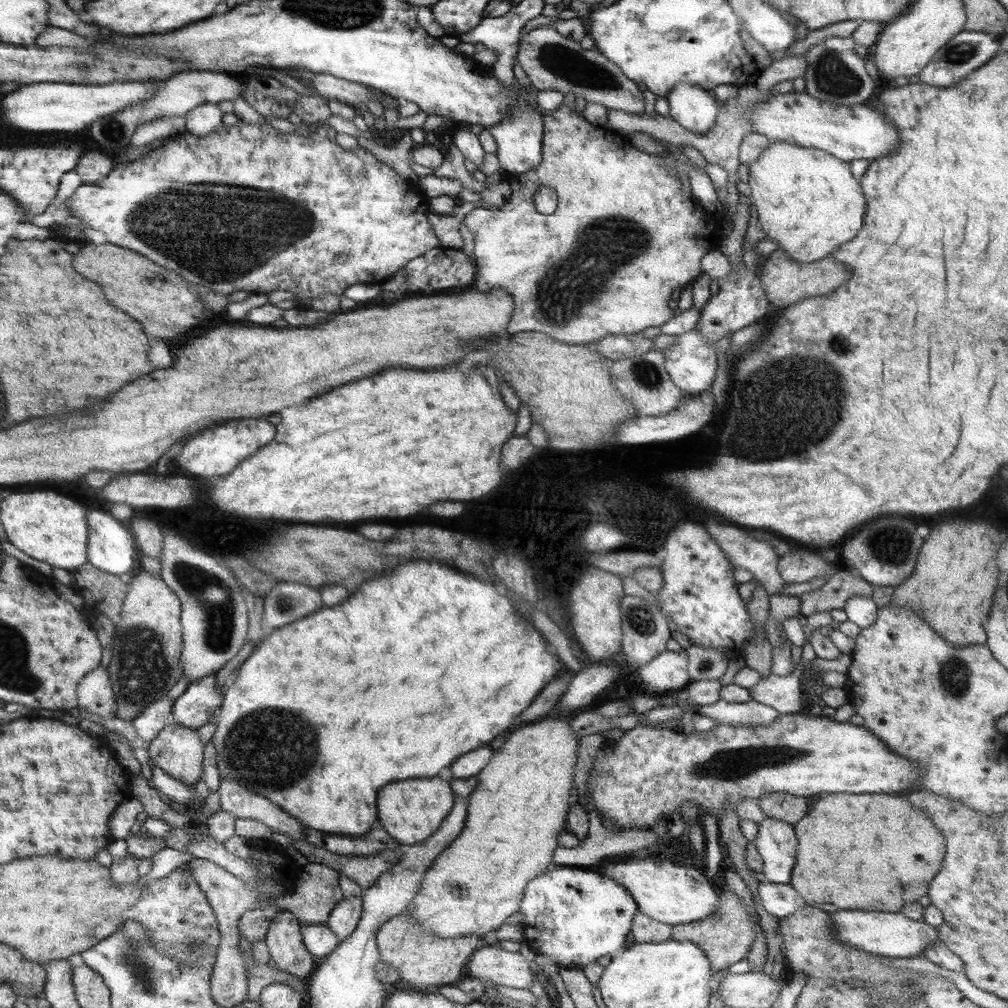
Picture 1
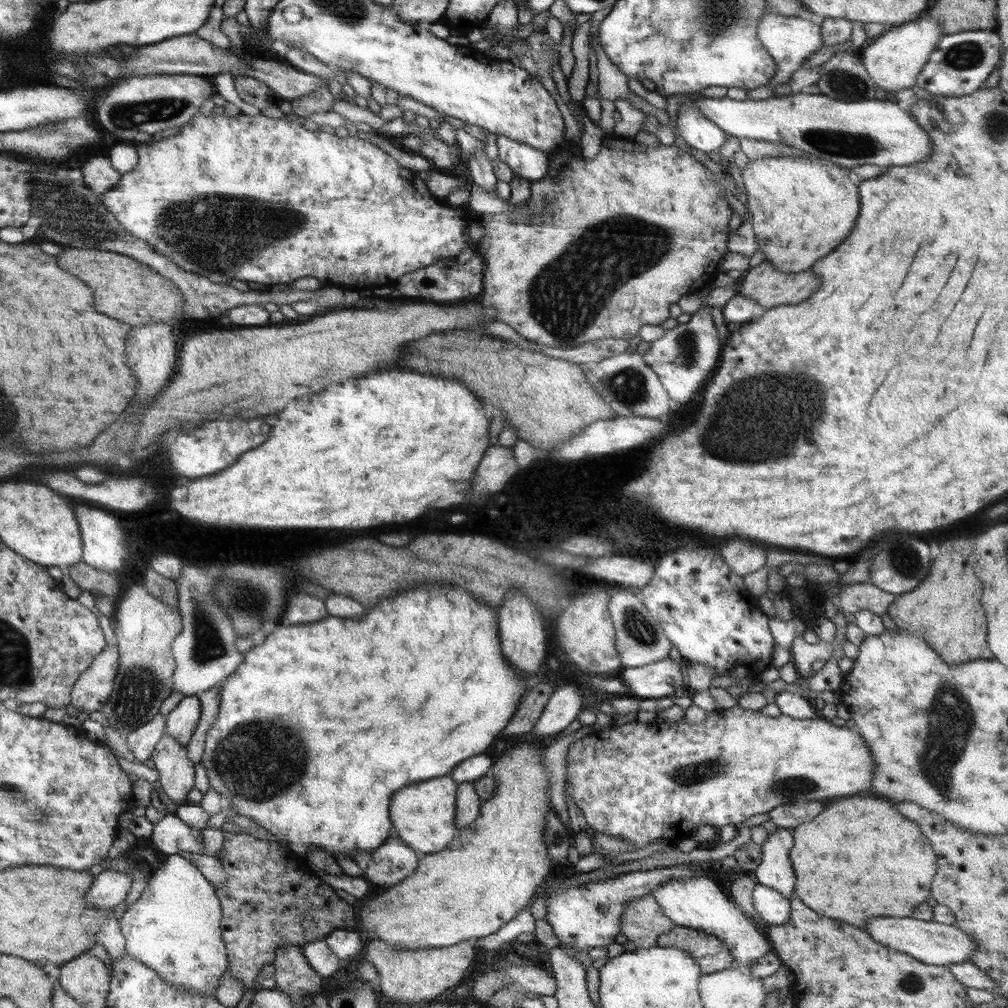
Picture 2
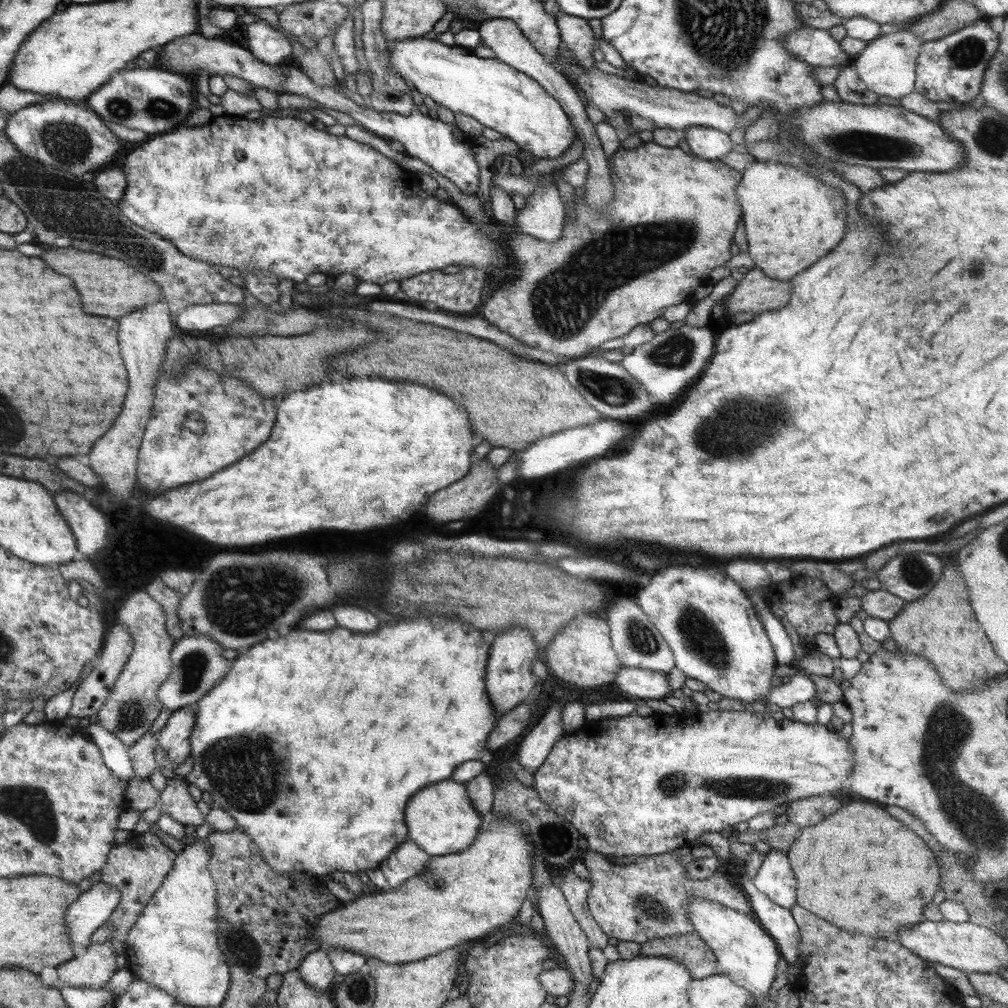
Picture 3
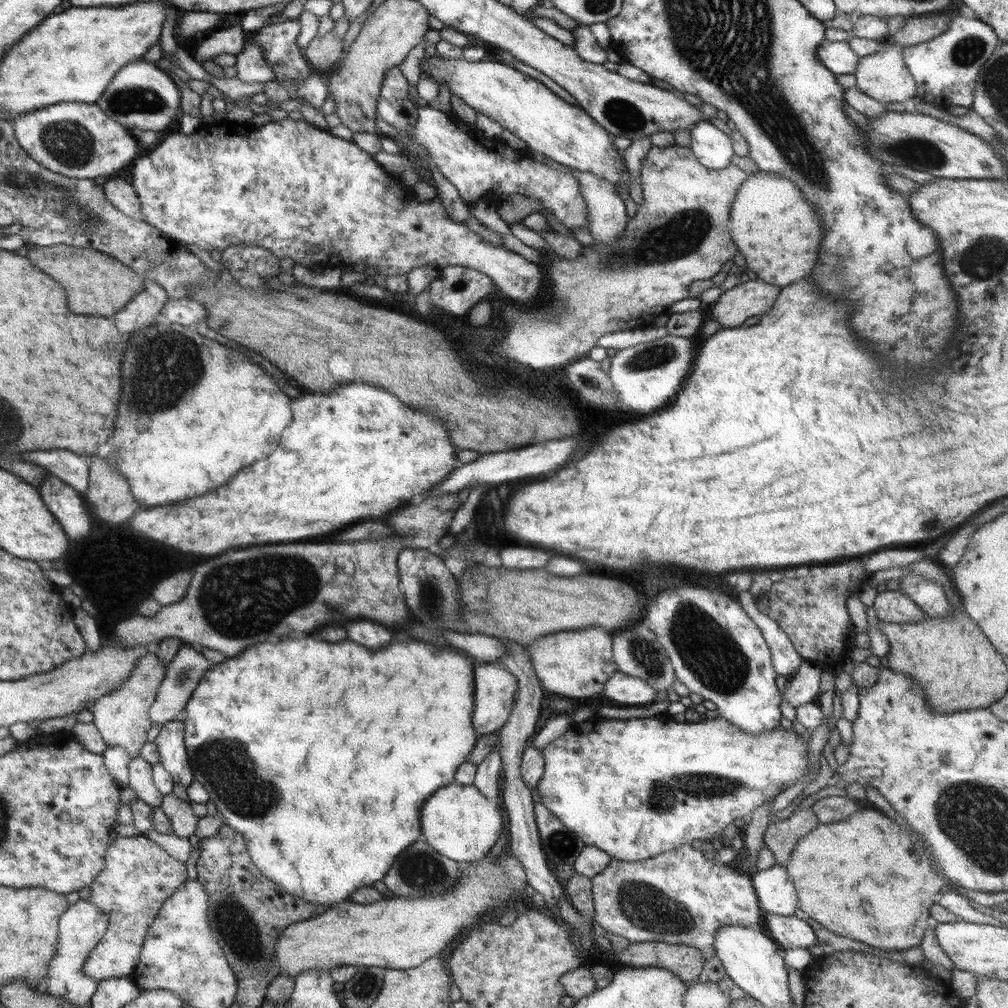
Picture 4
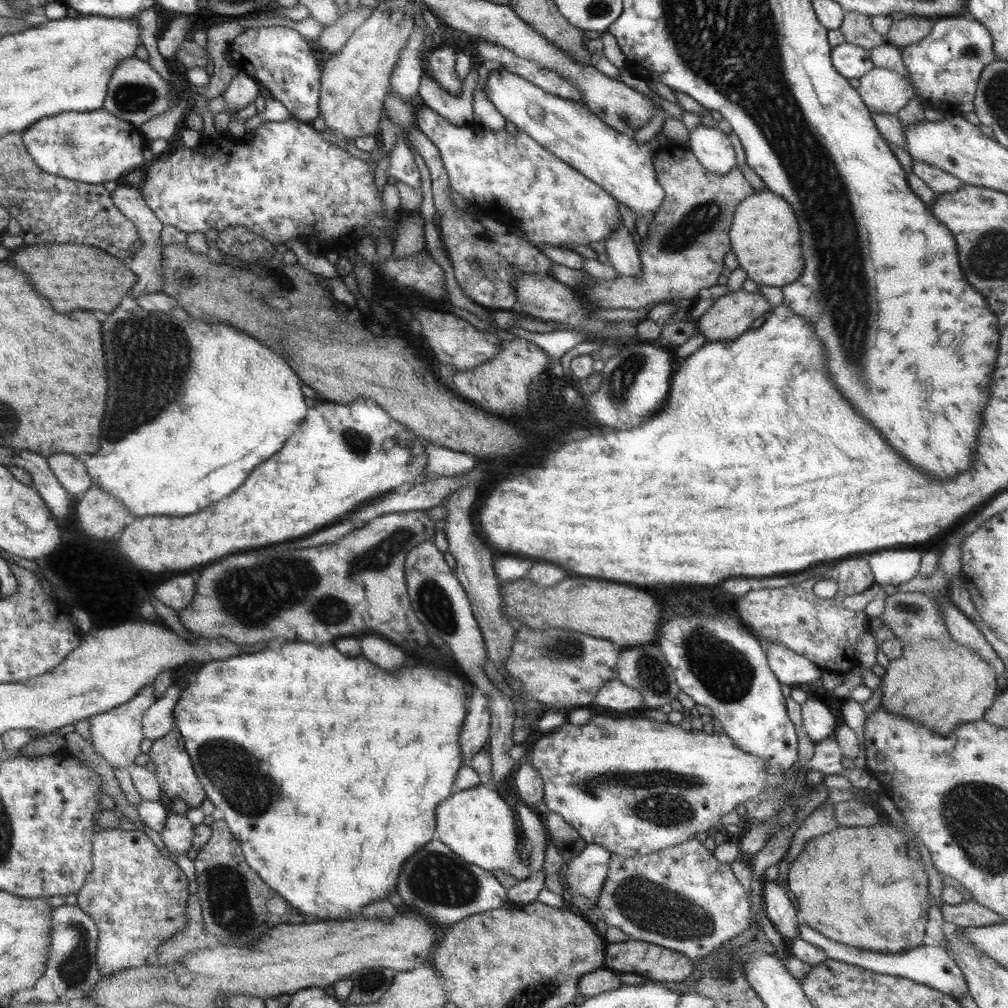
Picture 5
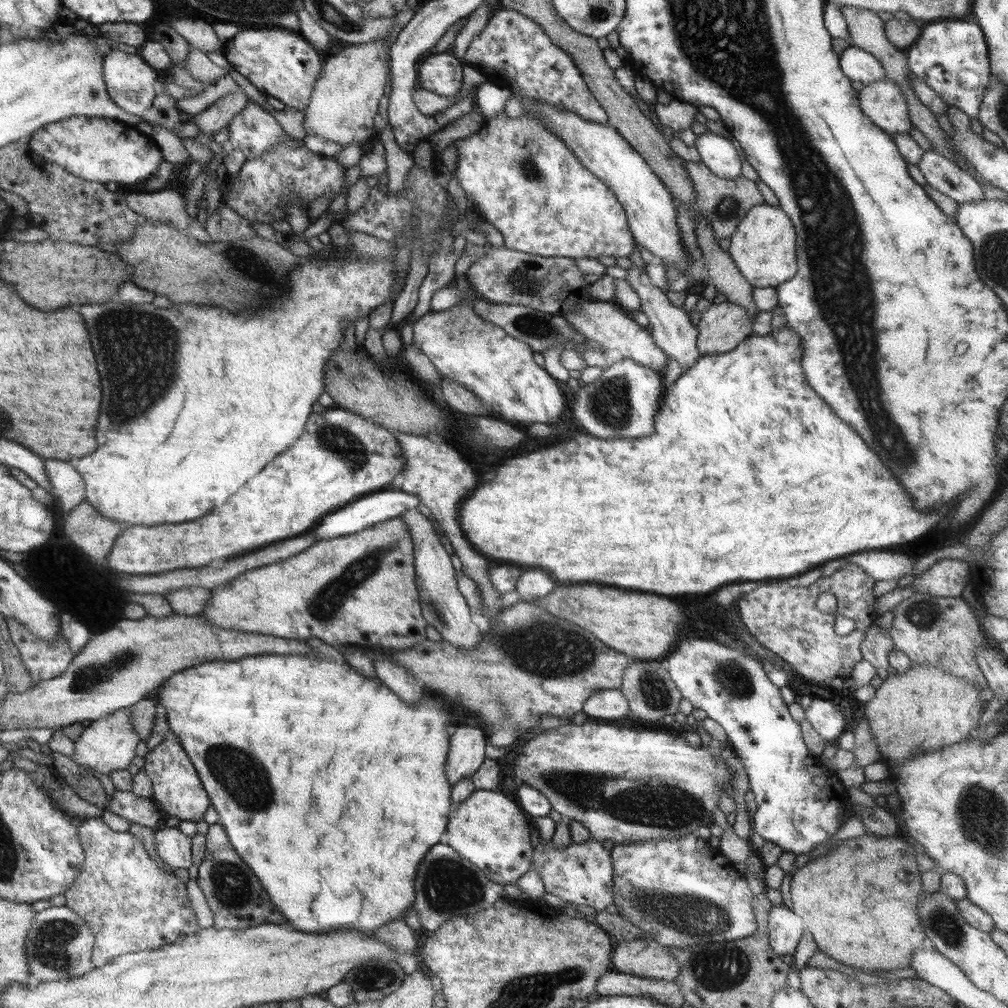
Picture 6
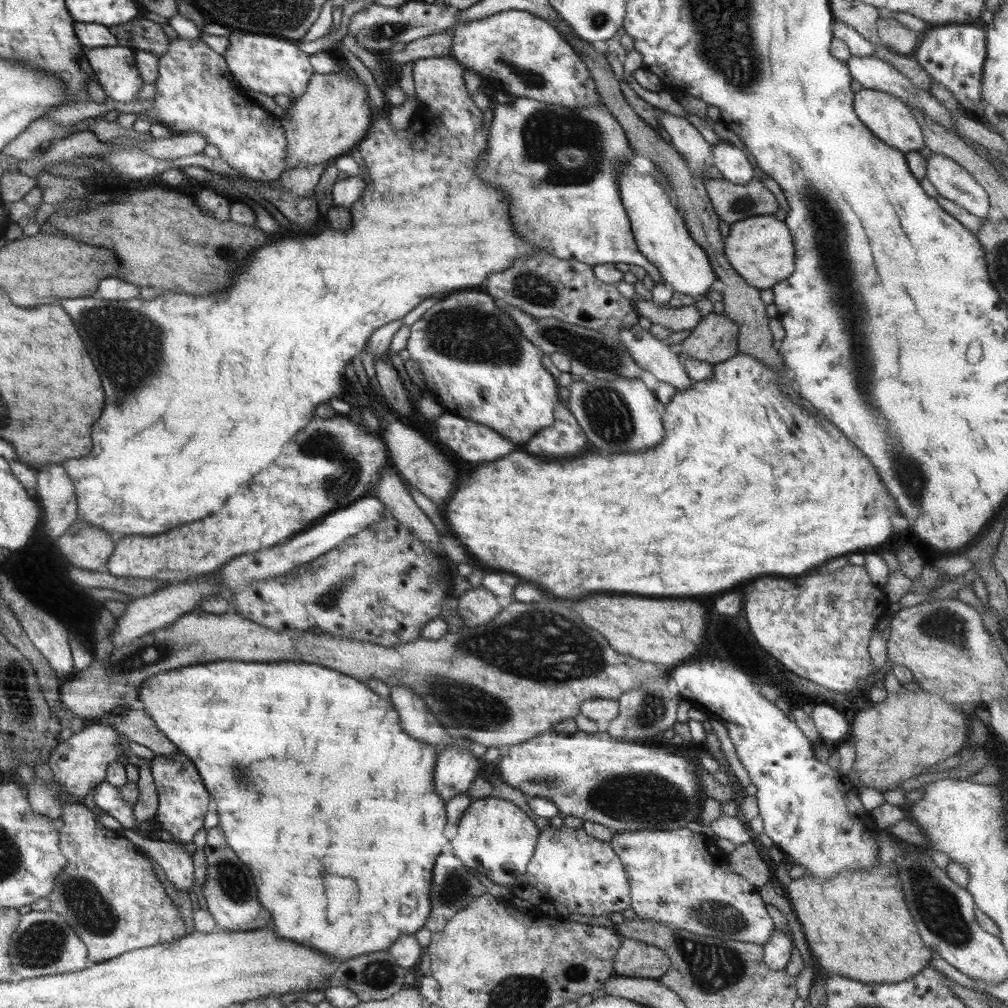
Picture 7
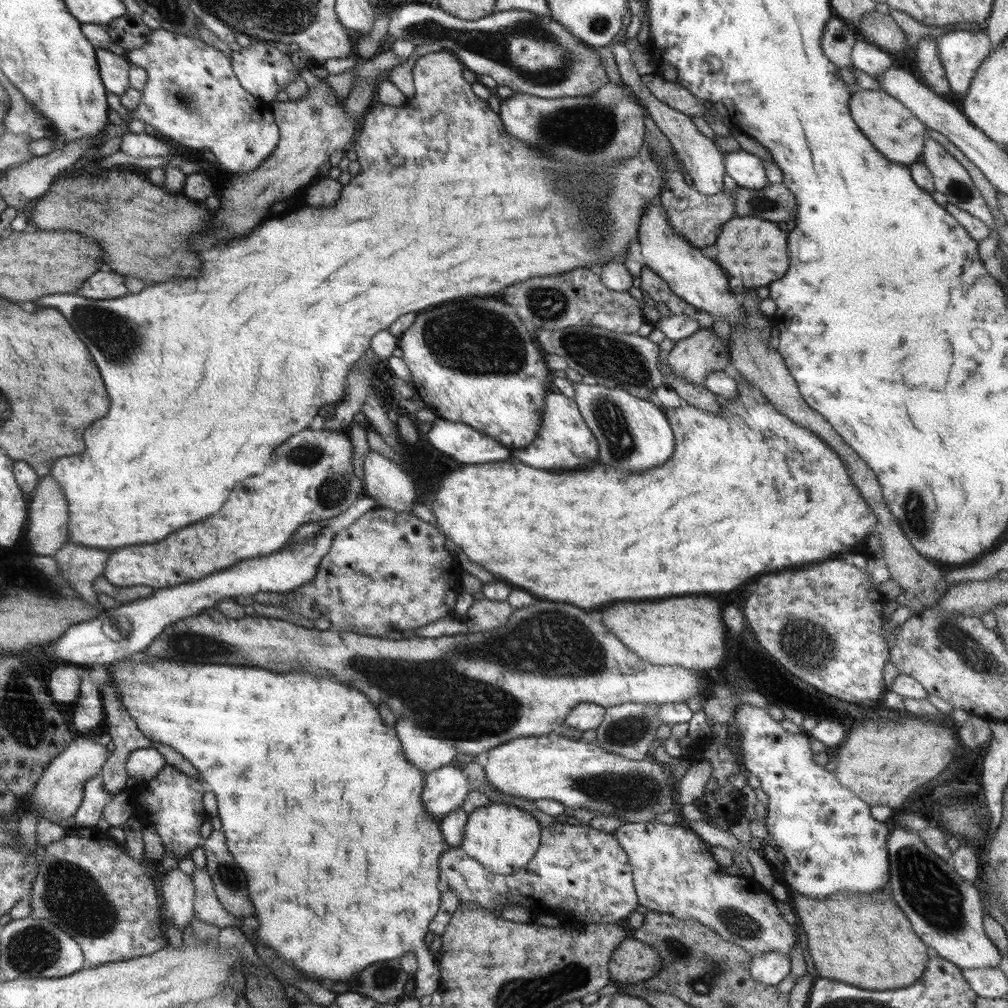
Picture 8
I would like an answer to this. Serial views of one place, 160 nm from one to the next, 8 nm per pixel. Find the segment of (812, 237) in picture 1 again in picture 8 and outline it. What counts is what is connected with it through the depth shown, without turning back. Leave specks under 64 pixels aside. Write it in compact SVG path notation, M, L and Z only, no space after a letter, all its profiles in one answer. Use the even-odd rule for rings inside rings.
M734 216L723 224L715 244L718 254L714 260L728 276L742 278L746 289L768 286L770 282L780 280L788 270L786 232L782 232L774 222L766 222L766 219Z

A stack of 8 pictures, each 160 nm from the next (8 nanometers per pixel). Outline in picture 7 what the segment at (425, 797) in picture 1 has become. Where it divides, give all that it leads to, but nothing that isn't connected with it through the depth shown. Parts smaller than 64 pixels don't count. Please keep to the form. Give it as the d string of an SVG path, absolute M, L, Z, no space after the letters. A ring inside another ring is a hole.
M477 798L471 801L466 812L459 818L458 832L451 840L450 852L452 852L467 868L476 870L478 874L484 874L488 880L497 885L512 888L526 882L526 870L534 855L540 831L536 827L534 817L523 811L519 806L506 799Z

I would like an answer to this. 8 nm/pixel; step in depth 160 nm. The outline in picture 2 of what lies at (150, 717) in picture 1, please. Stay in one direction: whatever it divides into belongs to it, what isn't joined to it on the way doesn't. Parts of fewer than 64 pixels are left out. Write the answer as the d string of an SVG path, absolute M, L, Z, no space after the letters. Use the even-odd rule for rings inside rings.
M162 713L148 721L144 726L126 735L128 748L134 753L138 763L152 758L152 754L161 738L167 732L167 720Z

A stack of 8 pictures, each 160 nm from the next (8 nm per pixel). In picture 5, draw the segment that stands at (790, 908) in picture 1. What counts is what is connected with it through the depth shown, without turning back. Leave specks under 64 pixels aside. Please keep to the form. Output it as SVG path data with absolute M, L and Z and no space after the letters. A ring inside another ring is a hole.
M799 921L799 937L808 942L808 944L813 944L820 948L820 950L824 950L826 956L830 959L846 962L847 964L858 966L877 974L908 978L914 982L919 982L930 988L942 991L944 994L949 994L956 1000L960 1000L964 996L963 994L969 990L960 968L950 958L948 953L946 953L946 949L940 946L922 945L911 948L903 953L881 953L873 950L858 950L858 948L852 948L852 946L846 946L846 944L840 944L840 942L834 942L834 940L822 936L820 932L804 921Z

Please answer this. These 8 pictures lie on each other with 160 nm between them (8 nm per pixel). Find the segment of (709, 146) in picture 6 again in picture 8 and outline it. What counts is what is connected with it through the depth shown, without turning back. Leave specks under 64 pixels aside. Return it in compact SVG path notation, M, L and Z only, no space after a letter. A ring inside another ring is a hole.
M740 149L725 154L725 171L736 180L736 184L750 190L760 190L770 183L766 179L766 170L762 159L754 154Z

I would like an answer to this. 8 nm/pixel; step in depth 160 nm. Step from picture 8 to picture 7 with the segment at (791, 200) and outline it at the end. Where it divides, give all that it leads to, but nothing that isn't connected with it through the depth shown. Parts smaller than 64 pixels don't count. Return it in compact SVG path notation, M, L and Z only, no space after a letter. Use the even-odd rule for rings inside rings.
M708 177L704 182L707 195L713 204L715 213L720 220L732 224L758 215L773 214L778 210L779 204L776 197L769 189L766 189L758 178L746 184L736 184L724 178L711 179Z

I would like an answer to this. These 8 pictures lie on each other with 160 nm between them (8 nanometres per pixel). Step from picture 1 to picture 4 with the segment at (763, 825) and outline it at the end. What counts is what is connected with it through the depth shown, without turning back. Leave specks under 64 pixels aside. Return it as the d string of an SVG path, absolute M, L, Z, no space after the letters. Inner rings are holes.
M776 864L768 870L753 871L751 881L764 913L795 915L799 907L797 891L784 866Z

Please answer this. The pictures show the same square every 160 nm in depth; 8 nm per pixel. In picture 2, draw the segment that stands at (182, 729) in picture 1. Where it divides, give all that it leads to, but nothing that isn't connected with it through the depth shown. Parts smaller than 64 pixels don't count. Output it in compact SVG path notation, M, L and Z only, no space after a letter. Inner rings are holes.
M164 735L152 754L159 772L159 780L164 791L173 802L180 806L188 805L190 790L194 789L194 766L187 747L174 737Z

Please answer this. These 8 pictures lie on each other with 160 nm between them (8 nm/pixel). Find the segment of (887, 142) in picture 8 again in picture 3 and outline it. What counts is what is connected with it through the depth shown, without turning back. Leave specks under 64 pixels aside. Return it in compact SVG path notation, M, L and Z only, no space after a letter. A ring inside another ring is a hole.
M908 25L895 33L885 34L869 42L862 52L853 57L852 63L860 80L878 96L902 98L915 91L917 58L925 40L914 34Z

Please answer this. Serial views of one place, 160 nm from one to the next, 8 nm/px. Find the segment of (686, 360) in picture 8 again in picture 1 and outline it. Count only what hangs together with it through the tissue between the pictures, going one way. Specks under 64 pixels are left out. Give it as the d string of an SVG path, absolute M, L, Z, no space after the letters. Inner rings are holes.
M780 248L764 258L759 273L773 311L786 308L807 298L832 294L852 276L852 272L846 268L846 265L837 261L837 258L832 255L825 256L816 262L798 262Z

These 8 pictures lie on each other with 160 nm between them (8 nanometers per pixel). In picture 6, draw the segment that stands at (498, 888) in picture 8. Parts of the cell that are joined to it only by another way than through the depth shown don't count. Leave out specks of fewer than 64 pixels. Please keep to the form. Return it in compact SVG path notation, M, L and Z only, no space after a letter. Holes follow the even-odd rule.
M552 840L538 844L533 850L531 869L544 881L545 890L565 902L604 911L614 904L614 866L611 852L600 841L588 840L580 844L557 848Z

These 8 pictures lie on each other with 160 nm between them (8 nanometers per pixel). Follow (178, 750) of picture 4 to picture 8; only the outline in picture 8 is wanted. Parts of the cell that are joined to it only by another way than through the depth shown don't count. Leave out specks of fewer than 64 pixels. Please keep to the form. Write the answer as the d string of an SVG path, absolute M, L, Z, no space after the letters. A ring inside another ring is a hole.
M166 764L152 780L145 782L143 786L134 785L131 789L136 814L144 825L155 827L156 833L162 839L164 852L174 854L178 862L191 855L194 848L202 842L200 826L206 822L206 810L202 806L204 781L202 777L193 777L175 766Z

